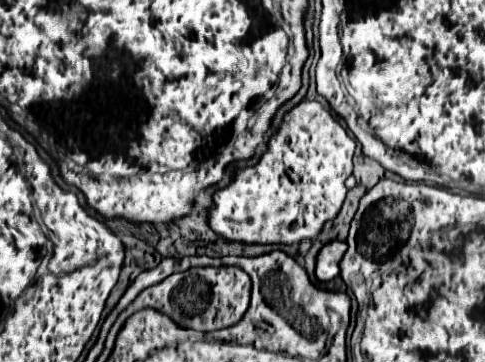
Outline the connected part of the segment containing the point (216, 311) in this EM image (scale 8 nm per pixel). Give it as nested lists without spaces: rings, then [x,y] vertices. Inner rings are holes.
[[[193,267],[185,273],[173,273],[161,283],[145,289],[119,319],[113,323],[111,333],[117,335],[121,325],[127,323],[131,313],[141,309],[155,309],[163,315],[171,317],[179,327],[183,329],[195,329],[195,331],[217,331],[231,327],[239,323],[249,307],[249,295],[251,295],[251,279],[249,275],[239,267]]]

